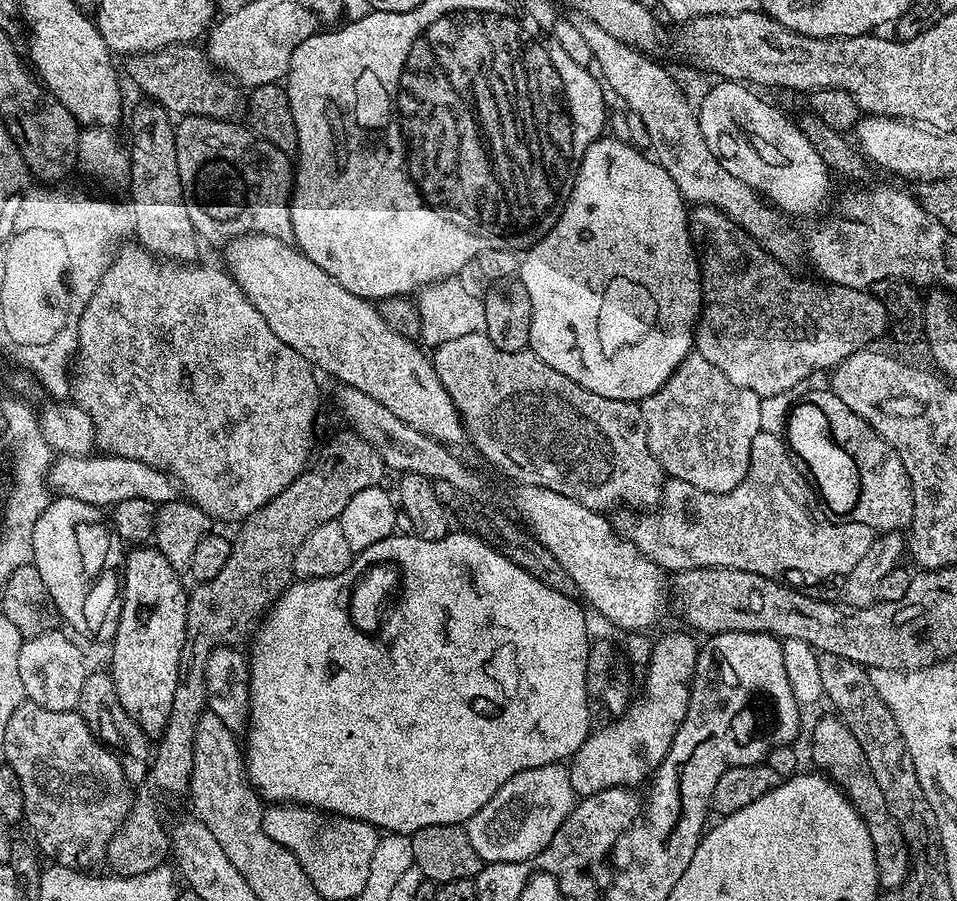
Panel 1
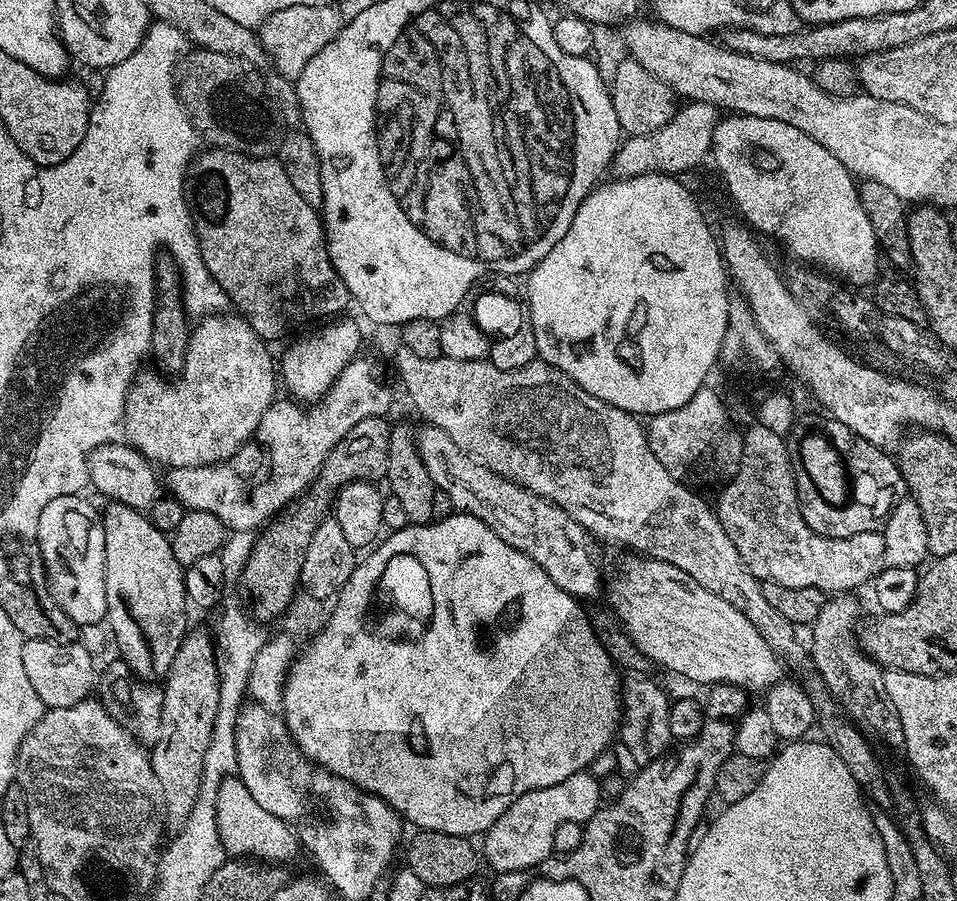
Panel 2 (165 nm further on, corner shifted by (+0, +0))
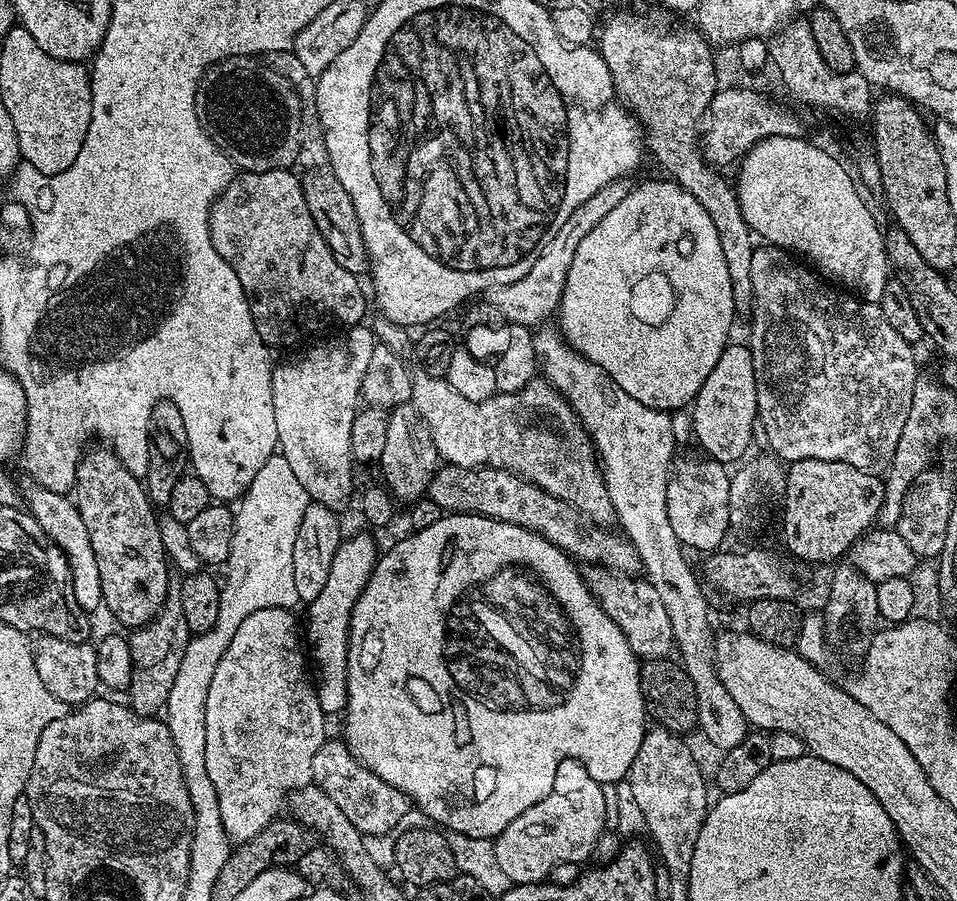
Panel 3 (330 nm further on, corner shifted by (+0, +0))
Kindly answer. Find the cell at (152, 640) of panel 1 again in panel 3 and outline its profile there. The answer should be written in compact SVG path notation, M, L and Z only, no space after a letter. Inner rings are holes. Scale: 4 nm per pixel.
M100 446L93 450L85 451L80 458L80 465L76 471L76 487L74 489L74 503L78 511L82 514L82 522L86 522L86 530L90 534L90 547L94 549L94 558L98 561L98 578L102 578L102 604L106 609L112 611L112 616L120 624L125 624L125 629L131 630L140 628L144 624L149 624L155 616L160 612L162 602L168 593L168 578L170 575L170 561L164 555L164 547L162 546L162 534L160 533L160 521L158 519L157 509L151 500L148 499L148 491L143 486L141 477L130 474L130 470L126 470L126 466L116 456L116 453L107 446Z

